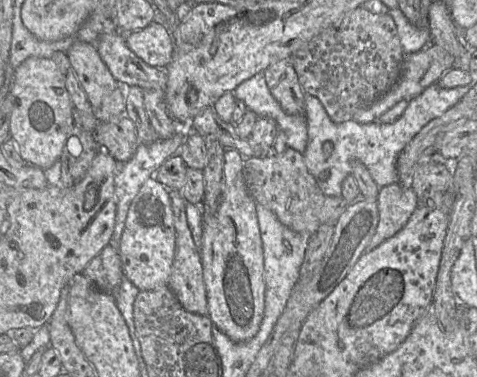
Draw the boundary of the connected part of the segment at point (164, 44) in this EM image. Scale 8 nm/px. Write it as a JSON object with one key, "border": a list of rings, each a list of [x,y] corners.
{"border":[[[153,21],[141,30],[125,34],[125,41],[150,66],[165,70],[171,61],[174,51],[173,35],[160,23]]]}

